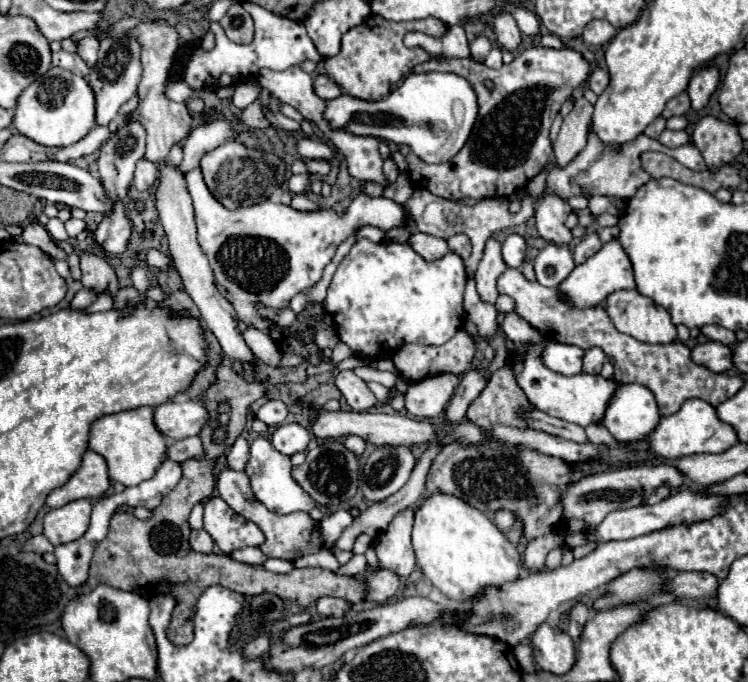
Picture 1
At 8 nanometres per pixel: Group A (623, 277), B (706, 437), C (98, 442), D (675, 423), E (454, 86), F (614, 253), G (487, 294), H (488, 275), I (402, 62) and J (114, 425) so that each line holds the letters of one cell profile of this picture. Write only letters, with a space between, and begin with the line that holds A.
A F
B D
C J
E
G H
I

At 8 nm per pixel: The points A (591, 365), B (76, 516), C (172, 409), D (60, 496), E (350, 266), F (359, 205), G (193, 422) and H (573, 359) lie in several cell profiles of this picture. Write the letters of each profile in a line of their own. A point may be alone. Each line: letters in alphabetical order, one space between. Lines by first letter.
A
B
C G
D
E
F
H

